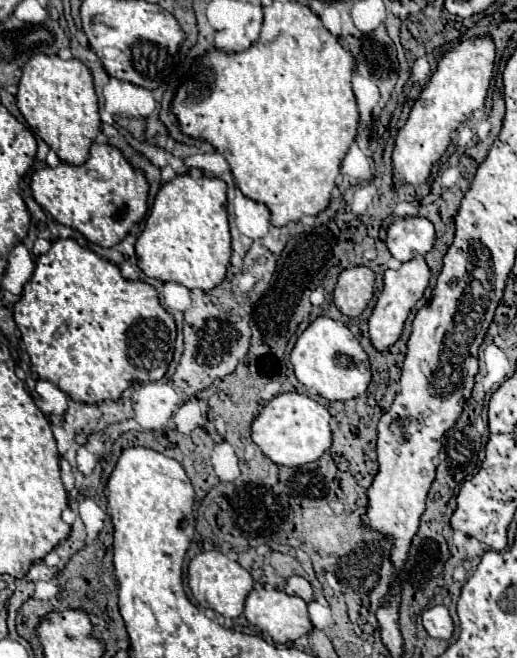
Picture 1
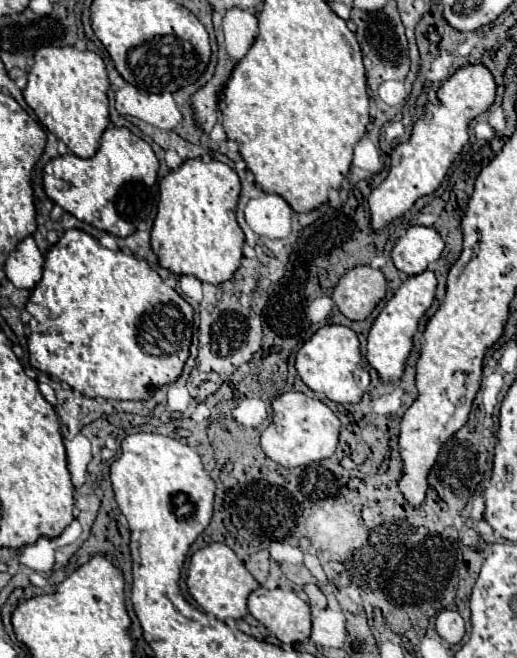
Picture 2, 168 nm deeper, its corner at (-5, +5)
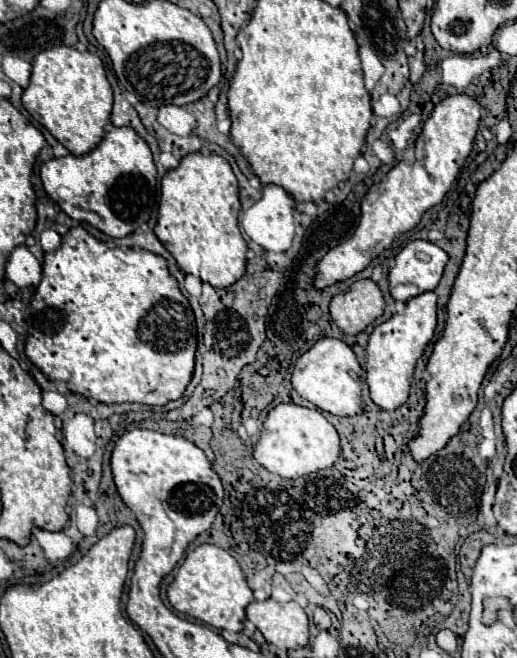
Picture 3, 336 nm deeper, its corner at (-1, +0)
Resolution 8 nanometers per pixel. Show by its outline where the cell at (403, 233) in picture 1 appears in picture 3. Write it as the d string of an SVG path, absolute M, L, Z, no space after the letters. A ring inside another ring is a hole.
M427 240L409 242L395 258L395 266L389 272L391 296L397 302L409 302L411 298L435 290L449 256L437 244Z

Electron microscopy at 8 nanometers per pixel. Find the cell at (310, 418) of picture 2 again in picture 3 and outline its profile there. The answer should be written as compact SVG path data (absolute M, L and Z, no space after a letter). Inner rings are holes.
M277 404L269 410L263 422L261 440L255 446L253 458L269 472L279 474L281 478L295 480L333 466L339 454L341 446L337 430L333 428L333 424L325 420L325 416L319 410L303 408L297 404Z

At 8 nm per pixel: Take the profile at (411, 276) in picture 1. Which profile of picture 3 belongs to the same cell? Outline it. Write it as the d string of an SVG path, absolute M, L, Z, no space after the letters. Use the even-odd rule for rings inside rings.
M425 292L405 304L403 314L395 314L391 320L379 324L367 342L367 360L365 360L365 372L367 372L367 386L371 400L387 410L393 412L401 408L409 398L411 378L417 360L423 356L427 344L431 342L437 328L437 294Z

